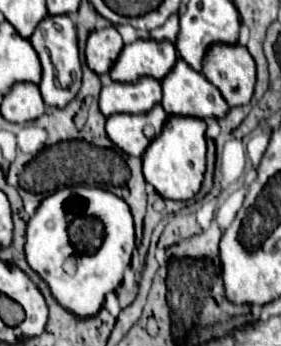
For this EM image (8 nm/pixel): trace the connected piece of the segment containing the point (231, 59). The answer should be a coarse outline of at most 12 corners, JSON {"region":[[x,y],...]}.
{"region":[[213,45],[203,75],[231,107],[247,105],[255,61],[241,45]]}

